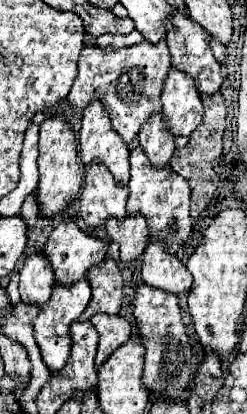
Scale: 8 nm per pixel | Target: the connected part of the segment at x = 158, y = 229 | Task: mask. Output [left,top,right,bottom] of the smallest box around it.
[128,147,192,253]

